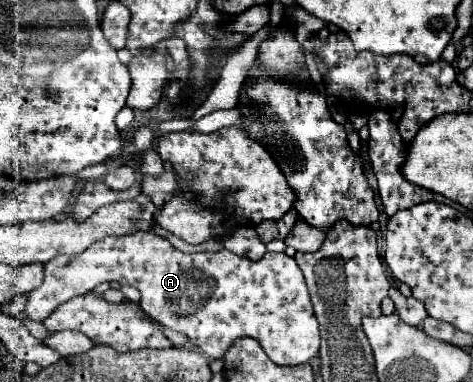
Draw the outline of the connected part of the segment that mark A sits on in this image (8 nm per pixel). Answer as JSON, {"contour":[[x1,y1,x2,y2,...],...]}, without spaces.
{"contour":[[135,231,129,233,127,237,103,237,103,241,97,241,95,245,91,245,91,249,85,249,79,257,73,259,69,257,51,259,45,265,43,285,27,293,29,301,23,309,23,315,35,321,43,321,57,305,77,295,89,293,95,285,105,281,111,283,113,279,121,285,131,285,139,289,143,311,149,317,167,325,169,329,187,335,187,339,191,343,196,343,199,351,209,359,219,359,221,353,237,337,257,339,267,356,277,365,299,365,319,353,319,339,321,339,319,323,313,315,313,305,309,301,301,269,295,265,293,257,287,257,285,253,267,251,261,261,247,261,247,257,239,257,225,249,215,253,209,251,181,253,179,249,171,247,167,239,145,231]]}

